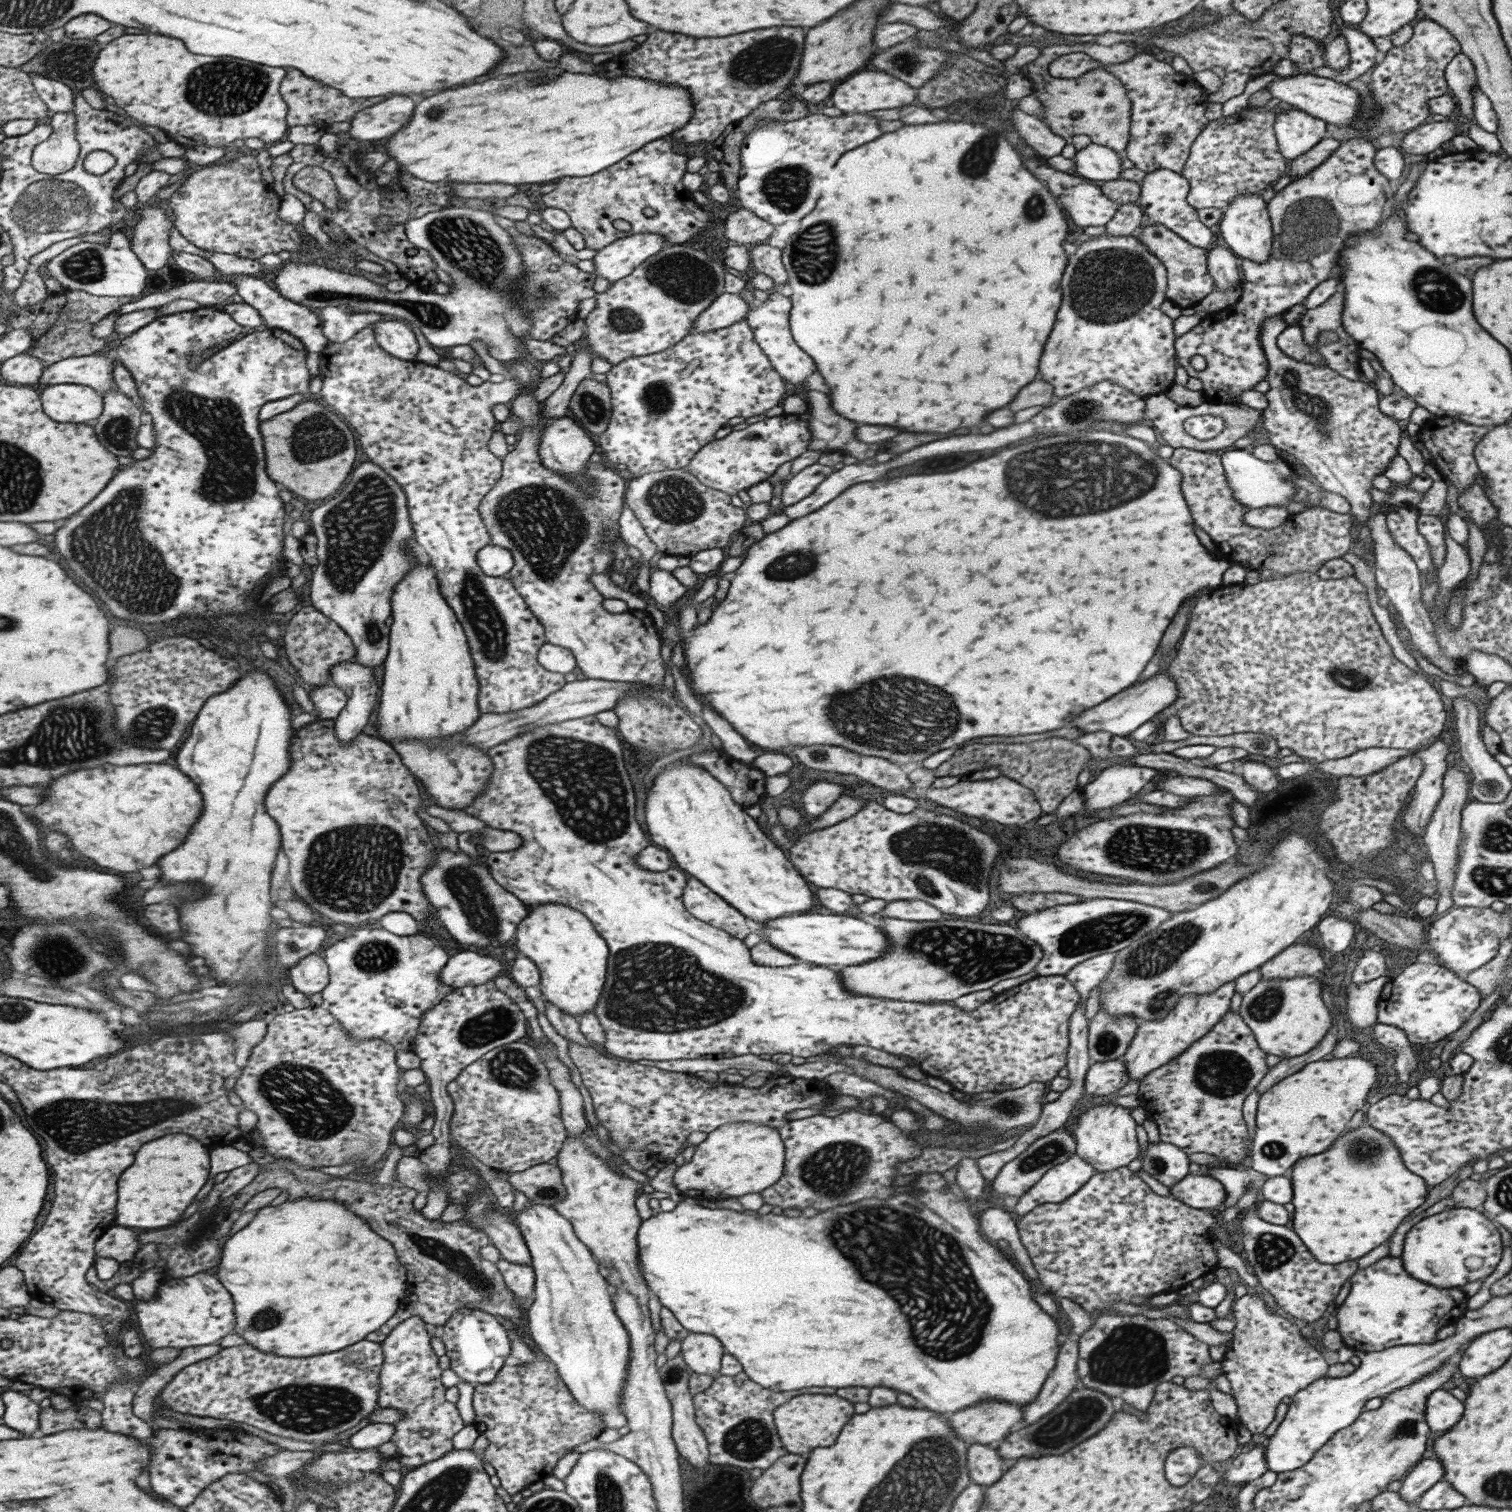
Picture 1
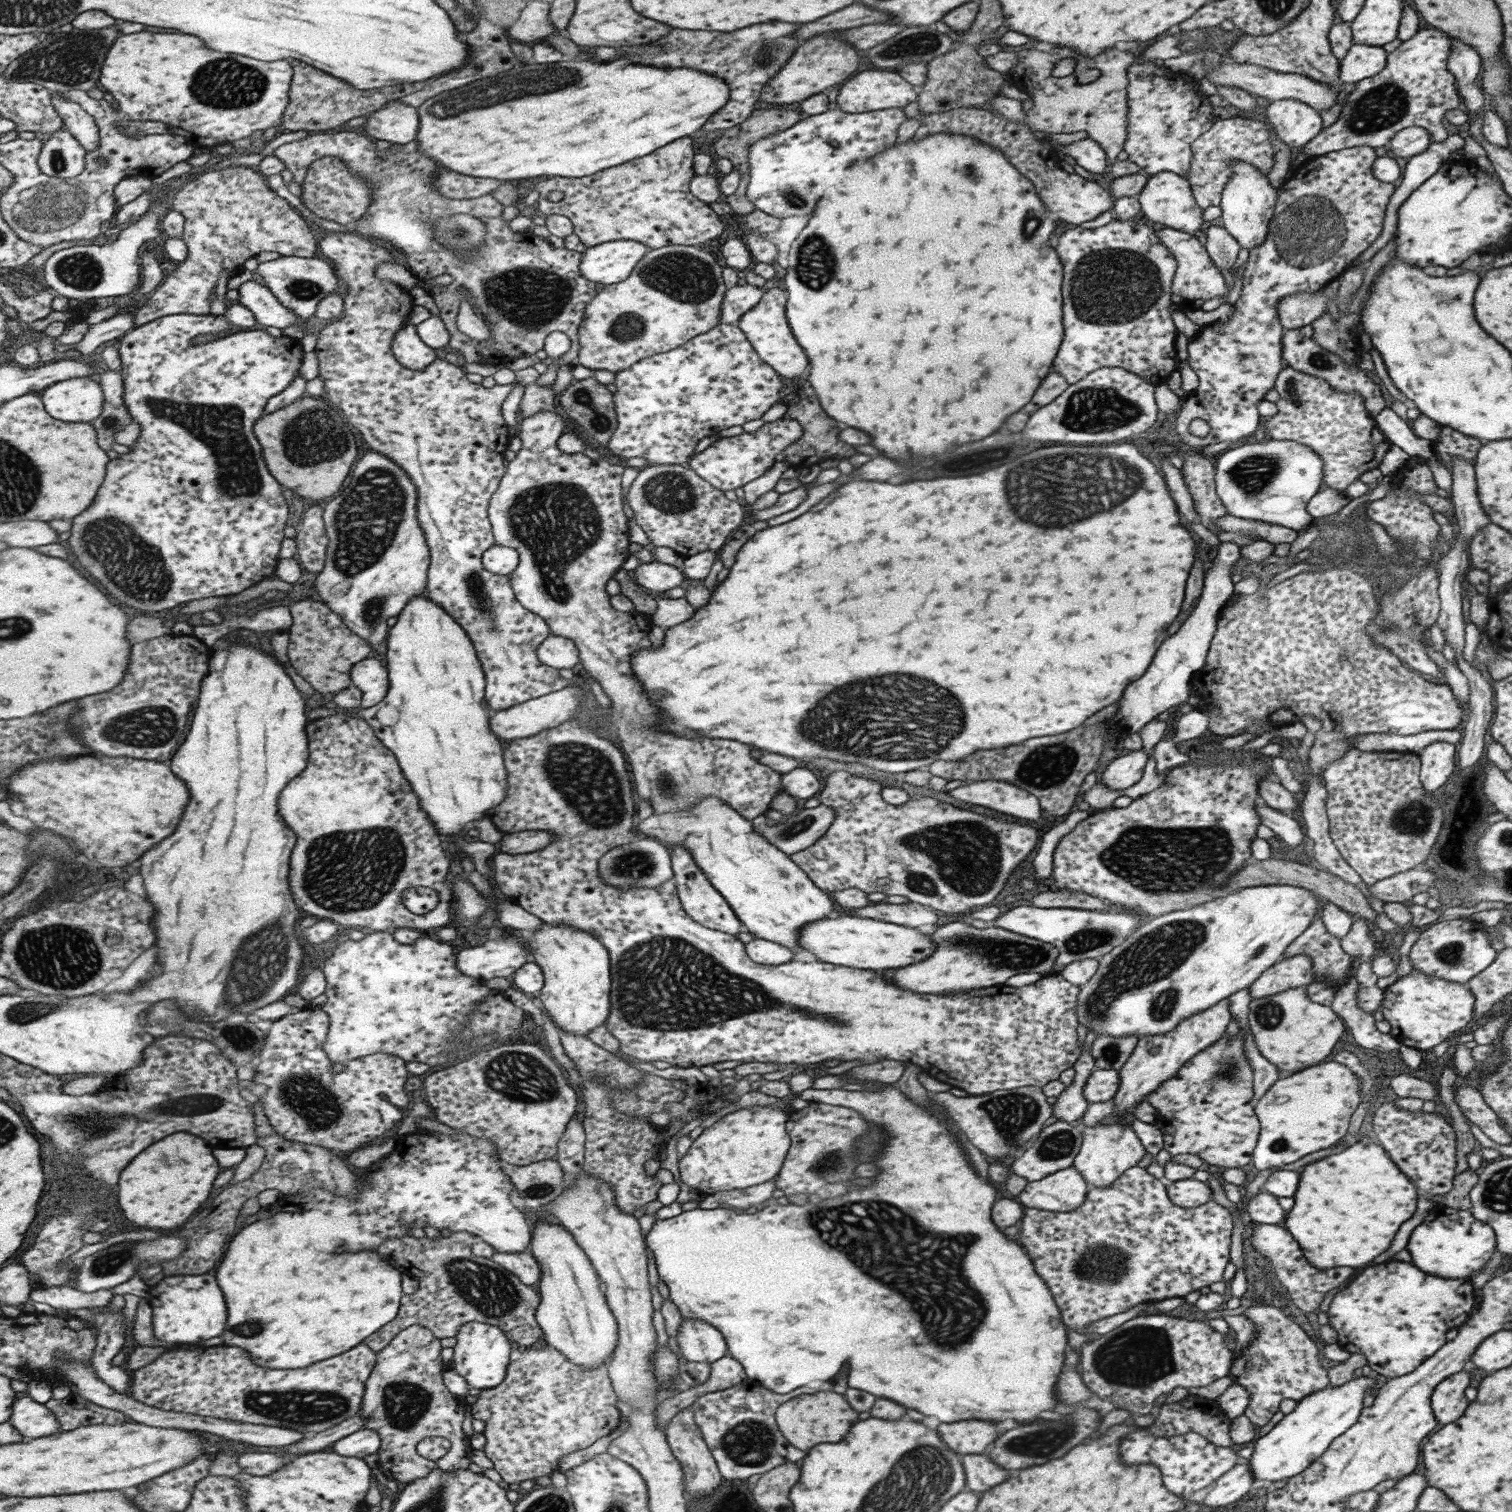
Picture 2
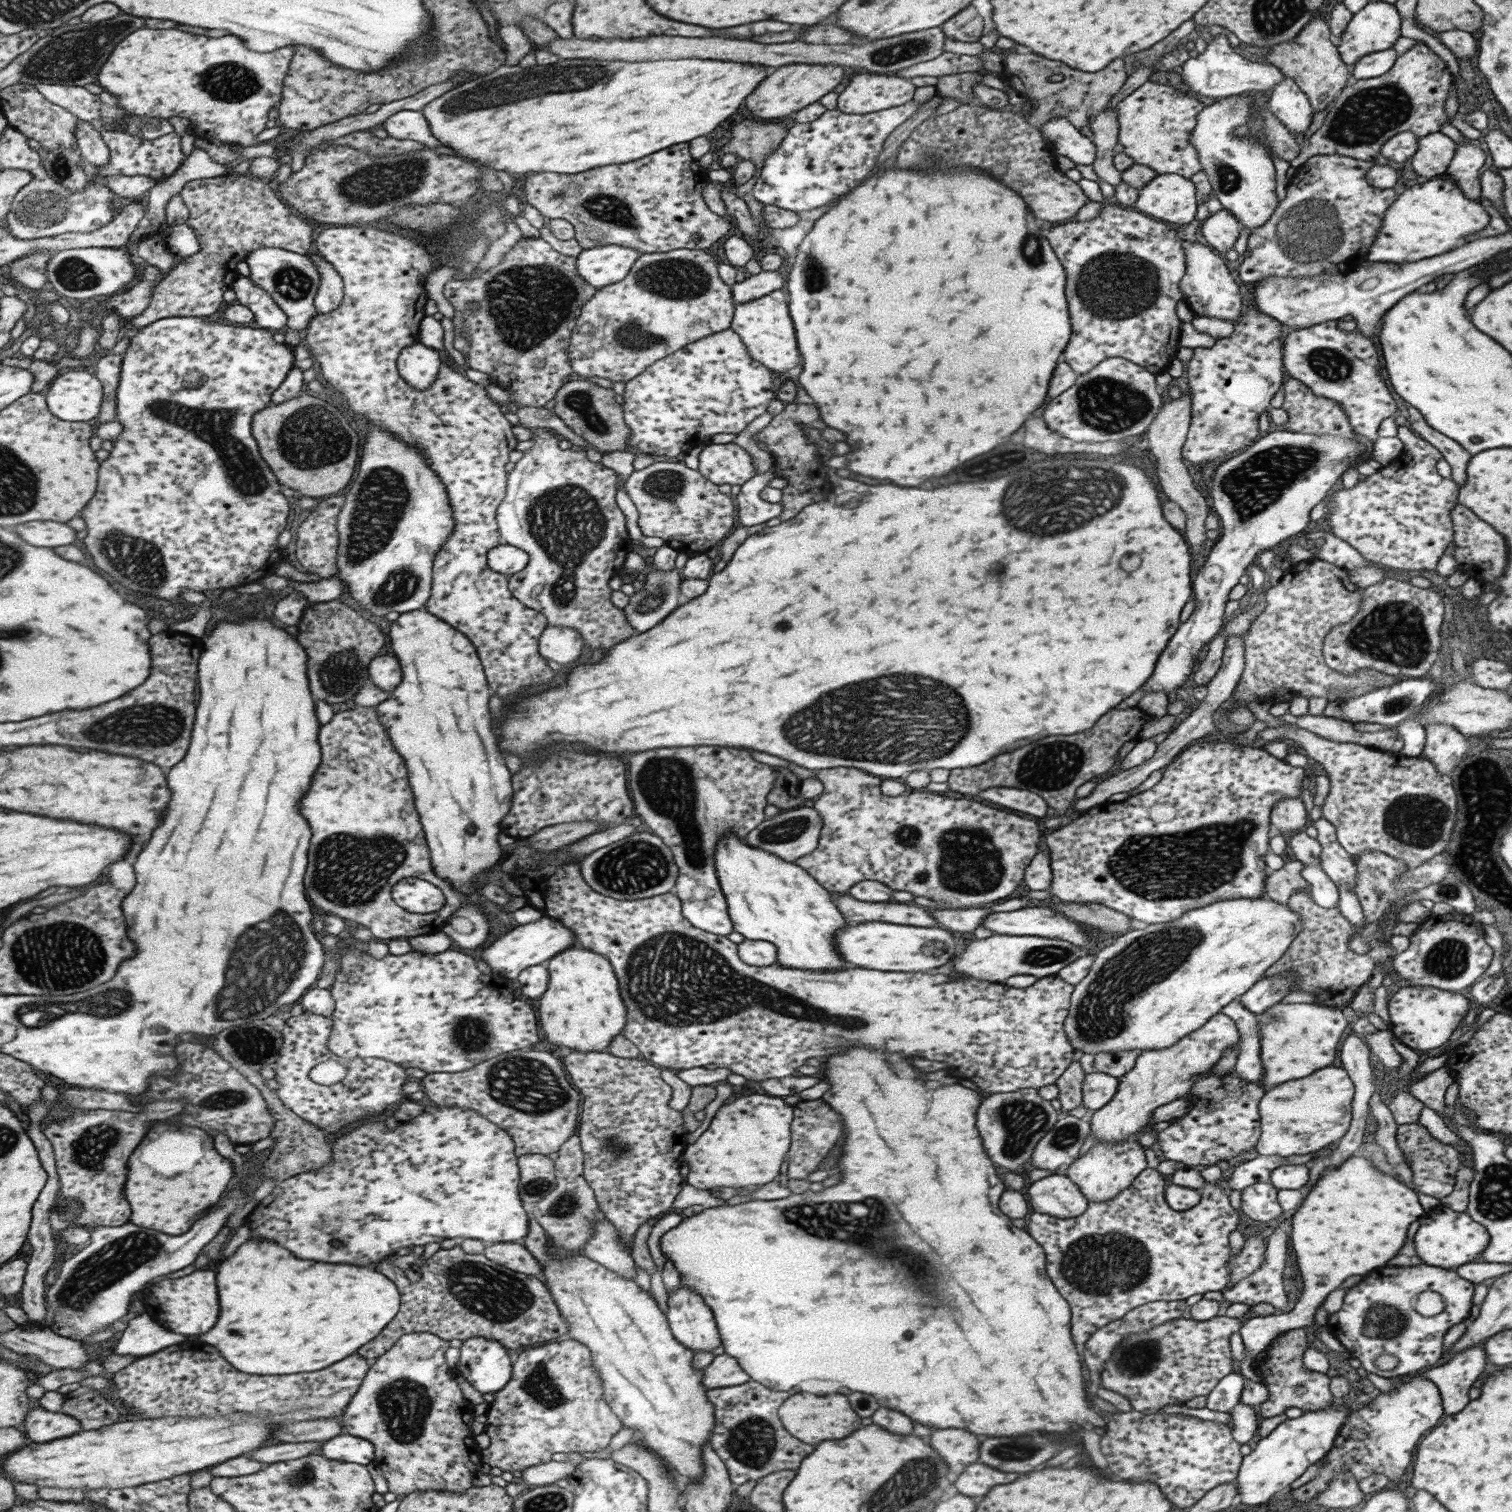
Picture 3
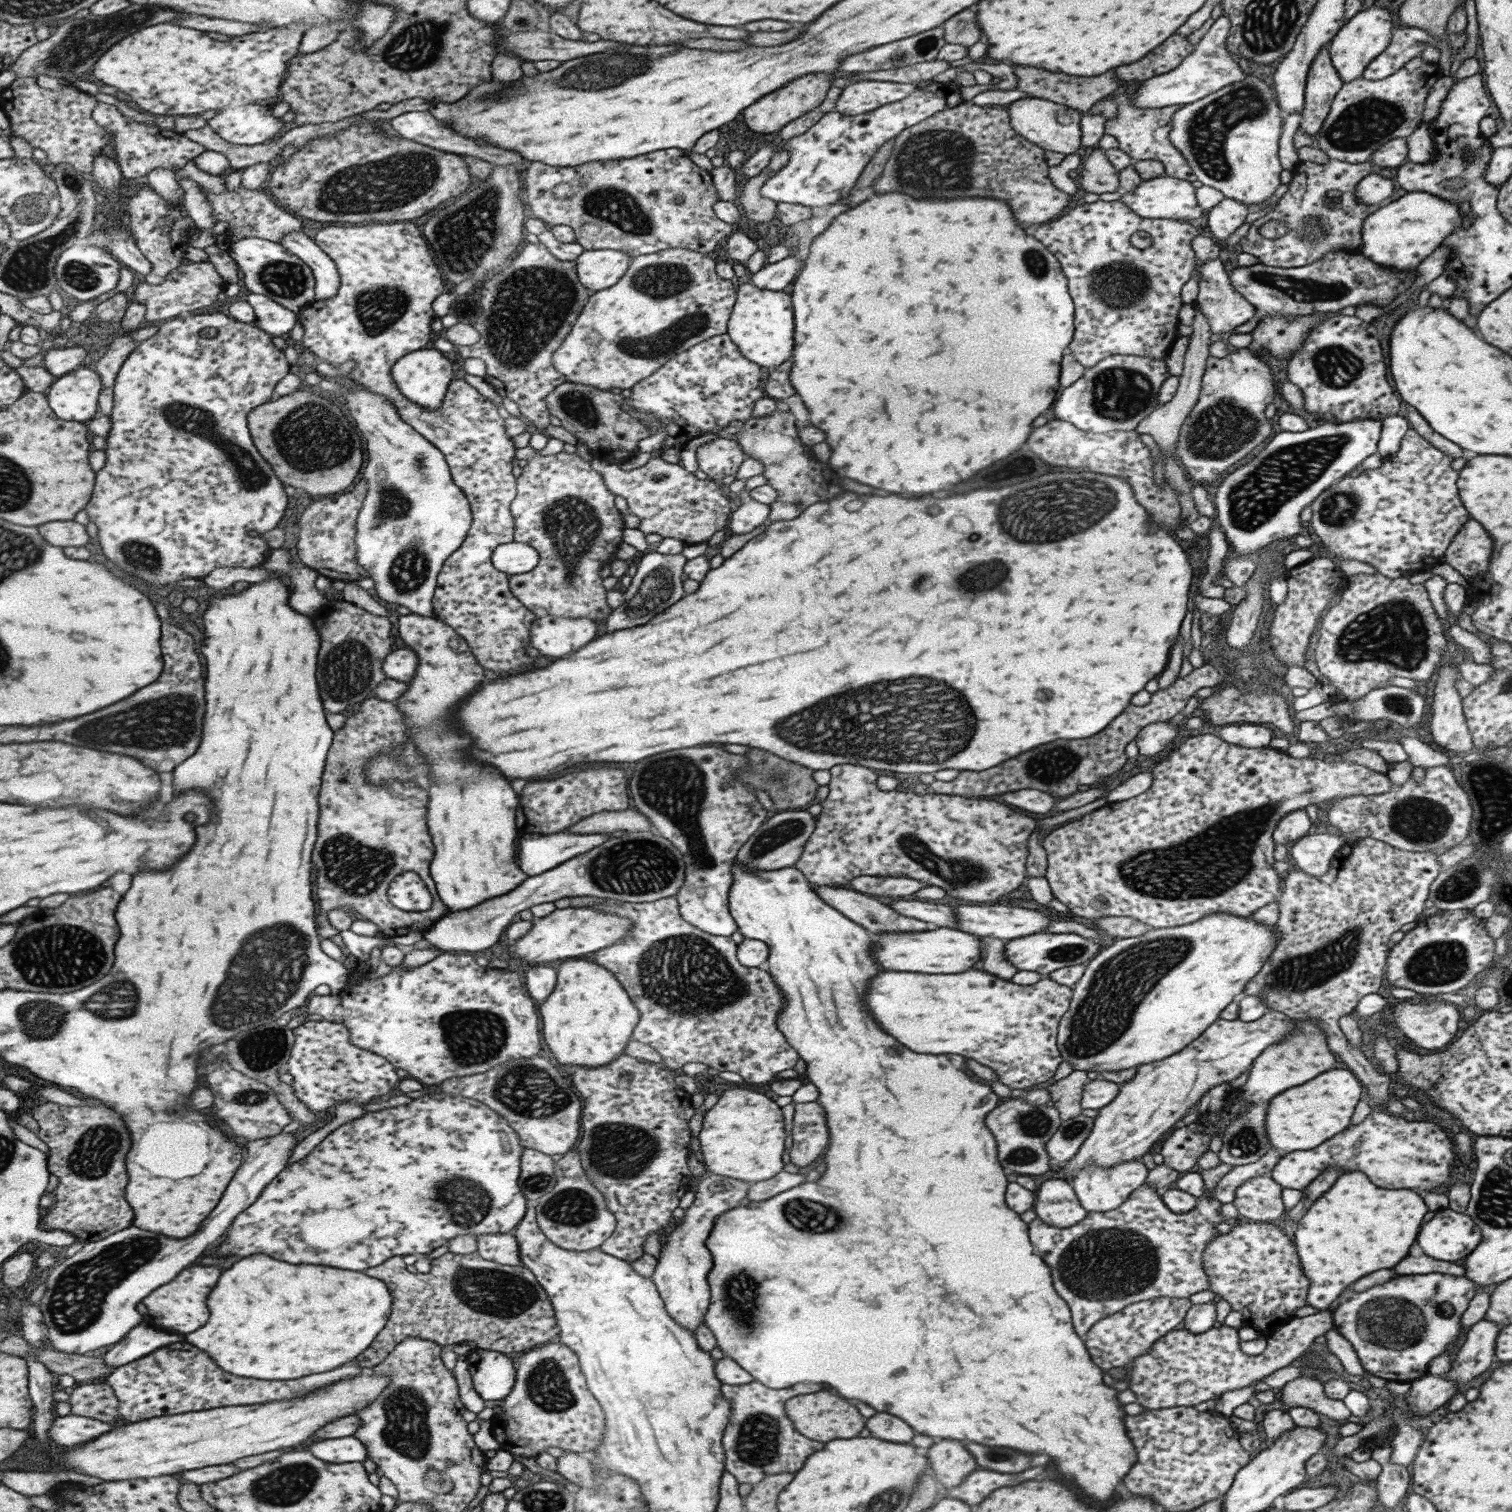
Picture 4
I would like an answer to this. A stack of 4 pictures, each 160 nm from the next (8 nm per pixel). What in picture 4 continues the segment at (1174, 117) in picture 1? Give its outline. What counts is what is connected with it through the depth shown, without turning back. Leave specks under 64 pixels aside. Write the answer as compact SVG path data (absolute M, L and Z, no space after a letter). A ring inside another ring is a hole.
M1131 97L1117 100L1116 113L1113 118L1104 119L1104 133L1113 136L1118 142L1118 149L1138 160L1158 160L1164 168L1164 174L1179 180L1193 182L1196 176L1192 173L1183 155L1170 143L1168 134L1172 127L1172 114L1179 106L1137 108Z

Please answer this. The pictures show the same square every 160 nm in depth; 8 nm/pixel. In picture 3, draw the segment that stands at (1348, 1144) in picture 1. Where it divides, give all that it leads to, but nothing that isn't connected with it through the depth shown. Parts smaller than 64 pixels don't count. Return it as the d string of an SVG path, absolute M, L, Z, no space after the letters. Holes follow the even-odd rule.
M1361 1151L1361 1156L1349 1156L1337 1168L1325 1168L1323 1174L1319 1176L1319 1180L1313 1184L1315 1188L1311 1188L1307 1192L1305 1200L1299 1204L1299 1208L1291 1216L1289 1237L1291 1248L1295 1250L1296 1262L1299 1264L1297 1267L1303 1283L1302 1293L1293 1309L1285 1314L1255 1316L1251 1320L1242 1322L1238 1333L1247 1356L1255 1358L1281 1332L1303 1328L1303 1326L1312 1328L1315 1309L1323 1303L1327 1294L1331 1290L1335 1290L1341 1284L1341 1280L1345 1280L1349 1276L1363 1276L1369 1270L1383 1266L1389 1258L1393 1258L1395 1252L1403 1244L1407 1226L1423 1214L1423 1208L1419 1206L1415 1194L1409 1188L1405 1188L1401 1182L1393 1180L1391 1176L1373 1170L1369 1160L1363 1156L1367 1156L1367 1154Z

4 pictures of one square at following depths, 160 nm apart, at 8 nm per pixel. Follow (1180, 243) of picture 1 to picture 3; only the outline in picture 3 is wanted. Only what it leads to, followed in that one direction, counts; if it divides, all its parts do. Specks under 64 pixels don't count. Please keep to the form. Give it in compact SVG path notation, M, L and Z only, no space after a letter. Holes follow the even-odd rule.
M1181 241L1181 249L1185 253L1184 275L1180 278L1179 290L1182 300L1195 315L1208 316L1234 322L1241 314L1241 295L1239 286L1235 284L1233 276L1227 271L1223 258L1209 250L1201 243Z

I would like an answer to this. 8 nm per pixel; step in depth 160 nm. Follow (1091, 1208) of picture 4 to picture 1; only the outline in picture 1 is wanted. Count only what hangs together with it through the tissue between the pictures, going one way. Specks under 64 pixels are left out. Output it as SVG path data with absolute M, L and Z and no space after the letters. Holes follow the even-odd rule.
M1112 1102L1099 1104L1081 1112L1072 1127L1072 1137L1076 1141L1075 1154L1088 1162L1094 1172L1107 1172L1126 1167L1139 1152L1135 1137L1136 1122L1131 1118L1130 1110Z

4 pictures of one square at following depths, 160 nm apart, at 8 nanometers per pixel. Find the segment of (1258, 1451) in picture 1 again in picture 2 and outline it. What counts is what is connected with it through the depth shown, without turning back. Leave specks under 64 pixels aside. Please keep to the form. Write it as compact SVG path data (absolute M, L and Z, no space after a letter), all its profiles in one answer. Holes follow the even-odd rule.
M1247 1461L1234 1464L1227 1473L1214 1480L1215 1485L1202 1500L1206 1507L1220 1507L1239 1500L1243 1494L1250 1490L1254 1480Z

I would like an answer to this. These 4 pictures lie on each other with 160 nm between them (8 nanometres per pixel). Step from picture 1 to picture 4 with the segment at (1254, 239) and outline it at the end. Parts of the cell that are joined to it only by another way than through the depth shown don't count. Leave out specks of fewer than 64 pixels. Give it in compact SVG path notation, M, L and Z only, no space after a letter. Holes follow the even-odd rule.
M1239 54L1235 55L1235 61L1243 69L1246 77L1195 102L1180 105L1172 114L1172 127L1168 139L1183 155L1201 185L1214 188L1221 192L1224 198L1232 198L1250 208L1267 200L1280 184L1279 172L1282 169L1277 159L1277 142L1279 142L1284 116L1280 112L1272 87L1265 84L1263 80L1253 77L1248 68L1248 61Z

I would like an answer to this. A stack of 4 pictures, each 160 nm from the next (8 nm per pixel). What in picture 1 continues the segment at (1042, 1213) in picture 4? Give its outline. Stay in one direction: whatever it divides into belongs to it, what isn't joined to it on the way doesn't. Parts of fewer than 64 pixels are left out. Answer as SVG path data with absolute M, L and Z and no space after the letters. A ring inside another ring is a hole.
M1076 1154L1046 1170L1029 1191L1019 1197L1012 1212L1025 1215L1045 1203L1061 1203L1073 1196L1094 1173L1094 1168Z

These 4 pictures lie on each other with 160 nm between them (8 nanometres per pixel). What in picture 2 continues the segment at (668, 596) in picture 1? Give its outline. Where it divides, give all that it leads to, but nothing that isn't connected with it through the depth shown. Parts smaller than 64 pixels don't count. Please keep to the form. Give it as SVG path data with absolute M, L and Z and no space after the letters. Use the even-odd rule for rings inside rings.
M656 560L640 563L630 574L632 580L648 593L658 594L686 583L681 569Z

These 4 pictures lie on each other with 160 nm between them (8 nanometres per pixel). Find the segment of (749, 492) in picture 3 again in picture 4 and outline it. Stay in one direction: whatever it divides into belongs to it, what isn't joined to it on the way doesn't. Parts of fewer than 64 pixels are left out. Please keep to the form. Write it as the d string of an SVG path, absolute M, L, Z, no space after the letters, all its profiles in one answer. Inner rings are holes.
M742 489L736 495L741 501L738 507L733 507L726 526L733 534L743 534L753 530L768 518L770 506L749 498L750 490Z

